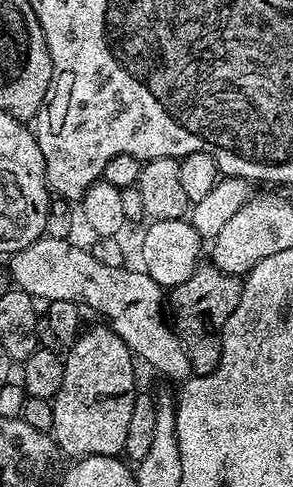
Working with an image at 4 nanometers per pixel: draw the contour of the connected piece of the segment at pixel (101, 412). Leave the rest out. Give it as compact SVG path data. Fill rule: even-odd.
M98 324L102 325L79 332L74 344L69 346L67 353L70 354L64 357L64 383L60 383L60 391L52 398L52 436L59 449L70 459L92 455L119 456L125 450L128 439L128 422L136 396L136 358L109 324Z

